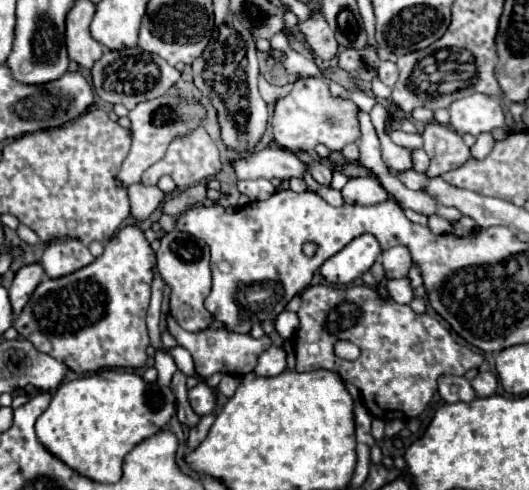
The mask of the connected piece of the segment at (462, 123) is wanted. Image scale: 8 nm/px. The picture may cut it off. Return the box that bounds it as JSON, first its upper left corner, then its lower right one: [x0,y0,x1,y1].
[448,93,506,135]

